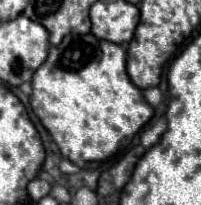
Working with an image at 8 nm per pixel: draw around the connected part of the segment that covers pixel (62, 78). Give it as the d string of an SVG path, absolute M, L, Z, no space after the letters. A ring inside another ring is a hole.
M66 35L58 47L48 51L46 61L34 73L34 87L30 105L48 133L54 137L60 153L78 167L86 167L88 161L104 161L118 153L154 115L146 103L142 89L138 89L126 73L126 51L118 43L96 39L88 35Z

